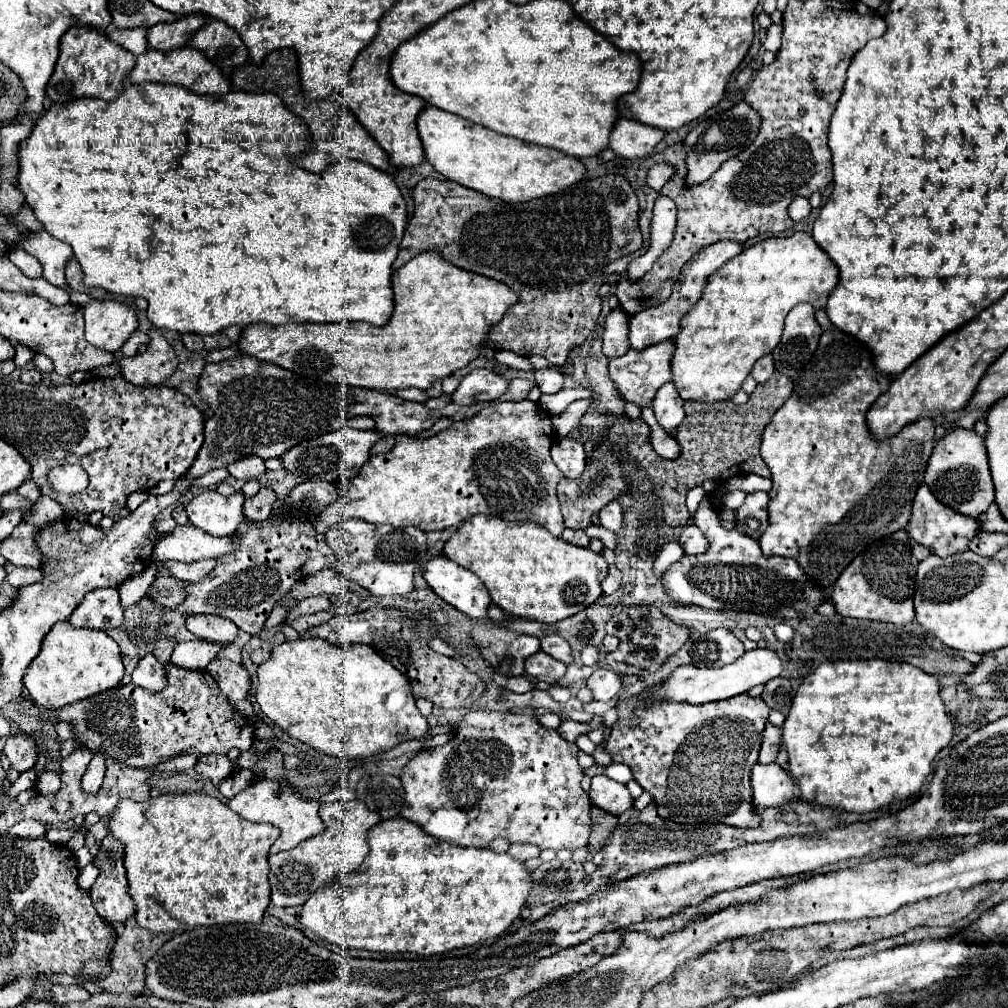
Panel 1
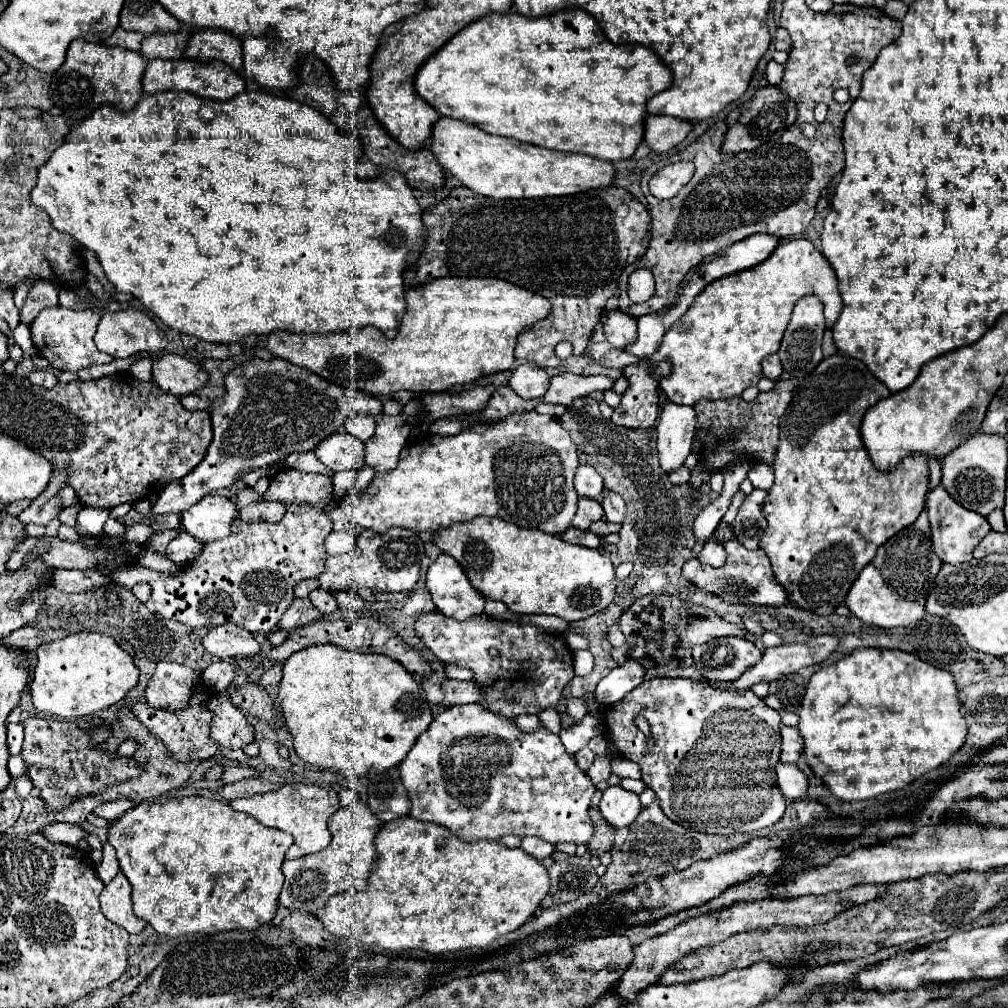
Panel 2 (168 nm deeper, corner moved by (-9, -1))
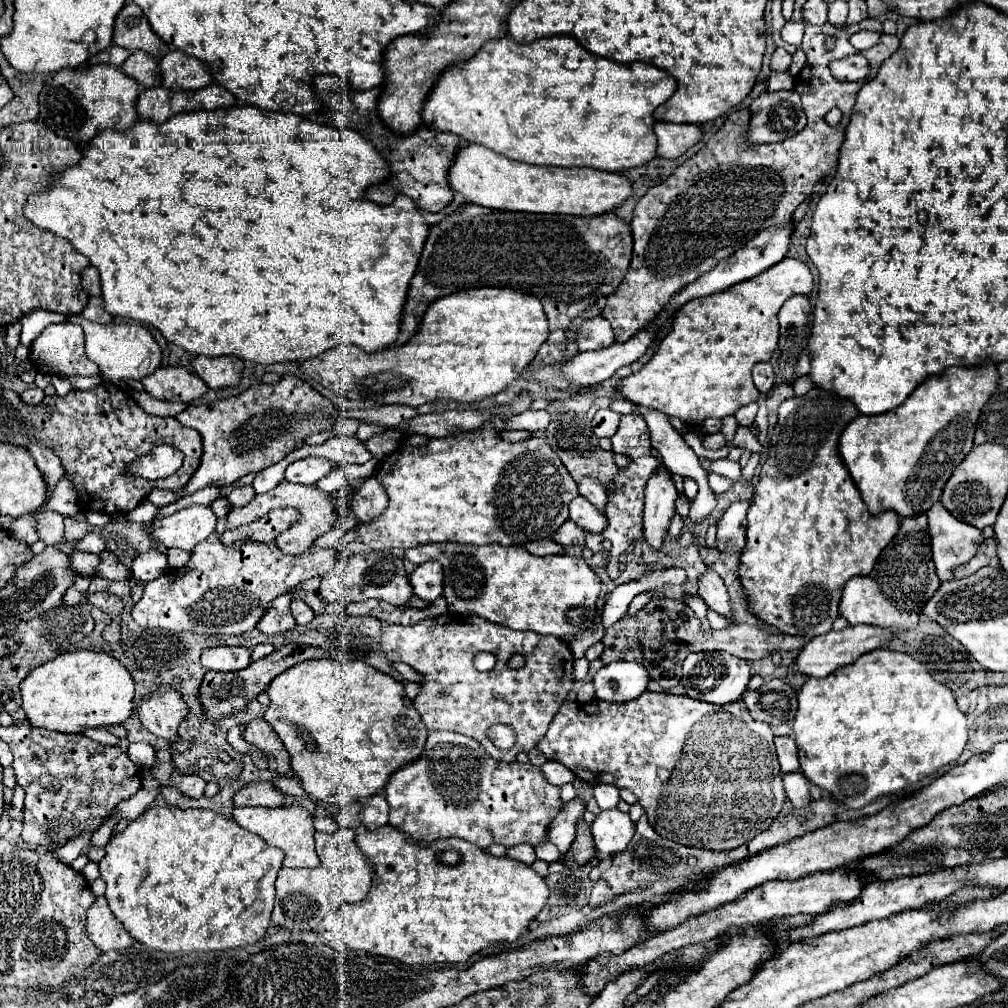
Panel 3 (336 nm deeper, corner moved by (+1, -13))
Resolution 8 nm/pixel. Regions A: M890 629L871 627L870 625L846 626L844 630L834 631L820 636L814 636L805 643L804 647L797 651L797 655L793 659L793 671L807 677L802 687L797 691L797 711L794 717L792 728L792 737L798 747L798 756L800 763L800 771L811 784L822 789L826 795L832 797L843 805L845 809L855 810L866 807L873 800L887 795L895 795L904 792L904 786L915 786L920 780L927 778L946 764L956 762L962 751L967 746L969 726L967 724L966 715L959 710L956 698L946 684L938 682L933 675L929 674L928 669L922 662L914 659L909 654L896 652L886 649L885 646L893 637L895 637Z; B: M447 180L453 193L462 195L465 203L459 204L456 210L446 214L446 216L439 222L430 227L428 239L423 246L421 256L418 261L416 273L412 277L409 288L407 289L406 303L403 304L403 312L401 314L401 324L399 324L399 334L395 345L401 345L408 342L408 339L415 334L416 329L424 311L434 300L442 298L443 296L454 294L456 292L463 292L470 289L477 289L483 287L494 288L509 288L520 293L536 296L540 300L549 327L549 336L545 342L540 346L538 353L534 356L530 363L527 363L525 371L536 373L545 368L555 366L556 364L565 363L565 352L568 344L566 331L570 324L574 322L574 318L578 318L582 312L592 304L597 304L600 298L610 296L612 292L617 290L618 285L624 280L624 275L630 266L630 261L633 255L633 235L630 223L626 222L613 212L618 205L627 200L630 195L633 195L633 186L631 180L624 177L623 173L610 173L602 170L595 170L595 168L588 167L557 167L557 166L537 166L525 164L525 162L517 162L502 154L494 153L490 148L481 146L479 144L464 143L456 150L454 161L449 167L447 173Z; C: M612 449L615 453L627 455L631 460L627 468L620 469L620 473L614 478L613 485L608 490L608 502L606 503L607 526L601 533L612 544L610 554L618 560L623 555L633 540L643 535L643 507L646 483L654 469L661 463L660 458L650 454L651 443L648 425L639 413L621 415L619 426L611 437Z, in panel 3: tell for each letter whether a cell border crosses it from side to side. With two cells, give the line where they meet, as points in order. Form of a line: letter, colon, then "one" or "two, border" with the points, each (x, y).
A: two, border (884, 647), (862, 653), (851, 663), (841, 665), (824, 677), (809, 676), (807, 678)
B: two, border (466, 202), (494, 209), (548, 214), (595, 215), (603, 211), (612, 211)
C: one

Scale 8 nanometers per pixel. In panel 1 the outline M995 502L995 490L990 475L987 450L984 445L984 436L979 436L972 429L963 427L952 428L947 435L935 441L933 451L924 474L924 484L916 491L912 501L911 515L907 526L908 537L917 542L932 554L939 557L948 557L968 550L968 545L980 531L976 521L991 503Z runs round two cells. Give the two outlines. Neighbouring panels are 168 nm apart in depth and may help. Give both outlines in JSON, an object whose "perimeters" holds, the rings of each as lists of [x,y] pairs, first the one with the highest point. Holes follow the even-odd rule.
{"perimeters":[[[[957,427],[935,441],[926,466],[924,484],[943,505],[968,517],[980,517],[995,502],[984,436],[977,435],[973,428]]],[[[927,484],[921,485],[916,491],[907,526],[908,537],[912,542],[917,542],[939,557],[948,557],[967,551],[972,537],[975,537],[979,531],[980,527],[976,518],[962,515],[940,503]]]]}

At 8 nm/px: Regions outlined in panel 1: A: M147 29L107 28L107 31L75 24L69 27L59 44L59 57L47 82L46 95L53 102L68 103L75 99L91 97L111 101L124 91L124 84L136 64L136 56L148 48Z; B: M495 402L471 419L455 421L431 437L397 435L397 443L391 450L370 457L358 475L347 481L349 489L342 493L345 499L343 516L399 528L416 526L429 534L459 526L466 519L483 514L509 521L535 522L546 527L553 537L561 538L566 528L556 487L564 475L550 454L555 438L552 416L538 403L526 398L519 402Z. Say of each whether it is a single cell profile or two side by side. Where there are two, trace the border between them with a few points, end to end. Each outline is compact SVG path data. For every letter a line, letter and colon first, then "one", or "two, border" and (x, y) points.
A: two, border (107, 31), (106, 33), (111, 39), (135, 56)
B: one

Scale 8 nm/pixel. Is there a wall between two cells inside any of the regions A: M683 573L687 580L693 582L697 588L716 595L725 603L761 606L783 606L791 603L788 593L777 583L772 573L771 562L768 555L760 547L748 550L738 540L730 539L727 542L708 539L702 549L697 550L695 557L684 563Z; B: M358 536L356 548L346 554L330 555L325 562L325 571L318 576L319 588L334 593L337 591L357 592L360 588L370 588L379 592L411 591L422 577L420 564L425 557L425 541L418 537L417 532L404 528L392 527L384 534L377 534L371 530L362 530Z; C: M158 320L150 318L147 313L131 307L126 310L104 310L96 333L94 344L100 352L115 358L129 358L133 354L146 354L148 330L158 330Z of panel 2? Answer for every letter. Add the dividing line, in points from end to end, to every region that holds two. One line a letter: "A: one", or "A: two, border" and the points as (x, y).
A: two, border (723, 543), (726, 556), (723, 564), (719, 567), (701, 563), (696, 555)
B: one
C: one

